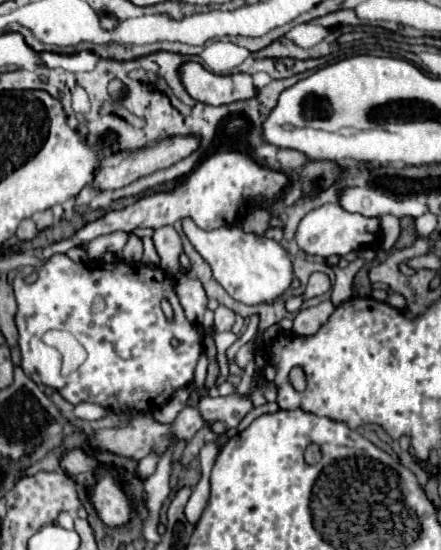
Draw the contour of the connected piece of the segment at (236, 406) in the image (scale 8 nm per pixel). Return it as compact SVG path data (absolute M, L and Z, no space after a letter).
M202 396L196 404L200 416L206 422L224 422L228 428L236 428L240 420L252 410L252 402L248 396L224 396L224 398L212 398L212 396Z

